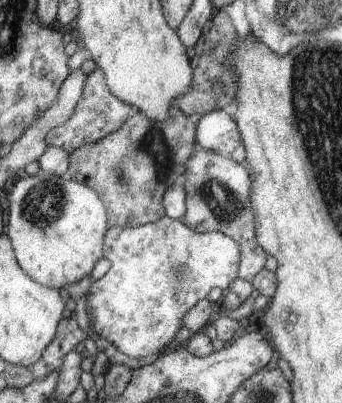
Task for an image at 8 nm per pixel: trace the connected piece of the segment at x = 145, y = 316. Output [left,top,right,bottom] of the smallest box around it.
[89,217,241,359]

